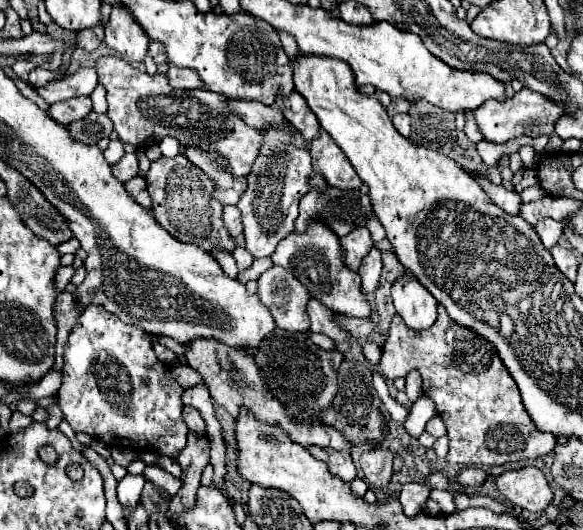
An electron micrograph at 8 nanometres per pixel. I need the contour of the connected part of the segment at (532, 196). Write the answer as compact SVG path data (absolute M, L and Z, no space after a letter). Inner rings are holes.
M539 183L533 185L533 187L527 187L527 189L523 189L523 191L519 193L519 197L521 197L523 203L535 201L535 199L539 199L539 197L543 197L543 195L545 195L545 191L541 191L541 185L539 185Z

